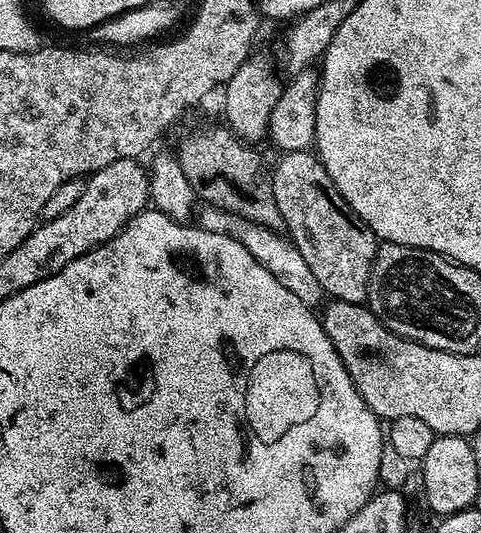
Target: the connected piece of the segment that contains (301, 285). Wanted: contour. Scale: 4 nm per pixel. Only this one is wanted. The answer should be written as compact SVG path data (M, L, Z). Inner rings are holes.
M210 205L204 209L206 211L202 213L201 219L199 215L200 226L206 227L208 231L232 235L233 238L241 240L247 253L251 253L251 257L255 257L255 261L259 261L259 265L263 265L263 269L267 269L267 273L271 273L271 277L275 277L275 281L279 281L279 285L283 285L289 292L295 293L295 297L299 297L299 301L303 301L303 305L314 309L322 306L323 292L319 280L316 279L315 273L311 273L307 261L303 261L303 253L299 253L299 249L294 245L292 239L269 227L238 219L230 211L221 211Z

